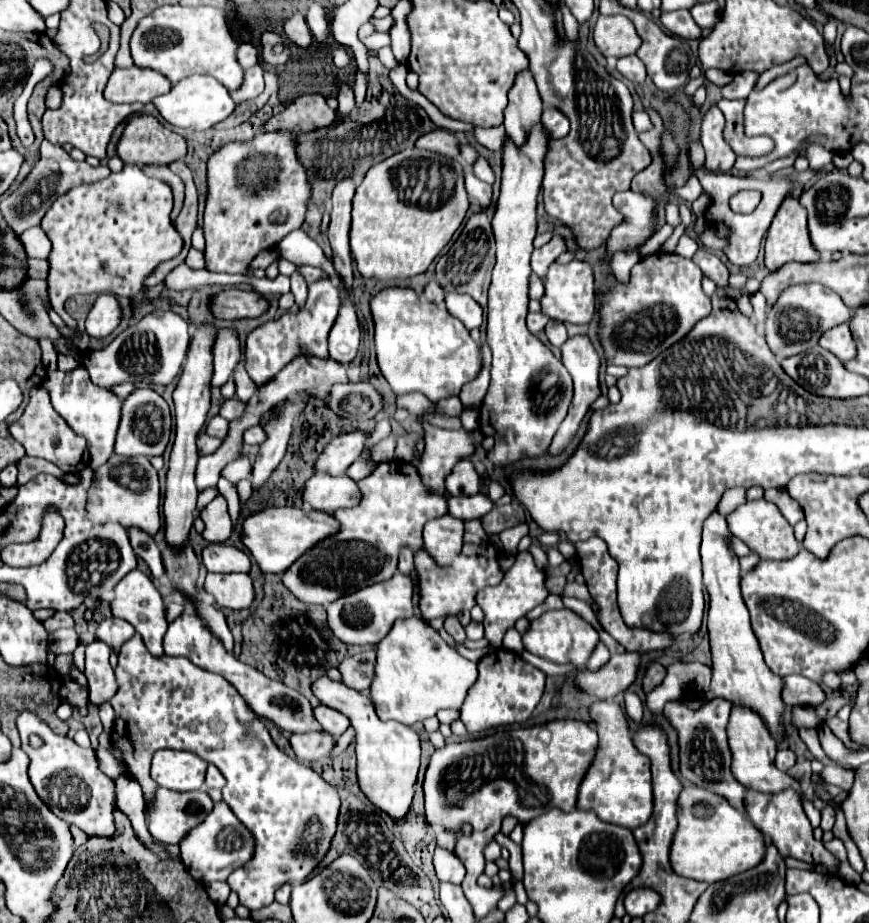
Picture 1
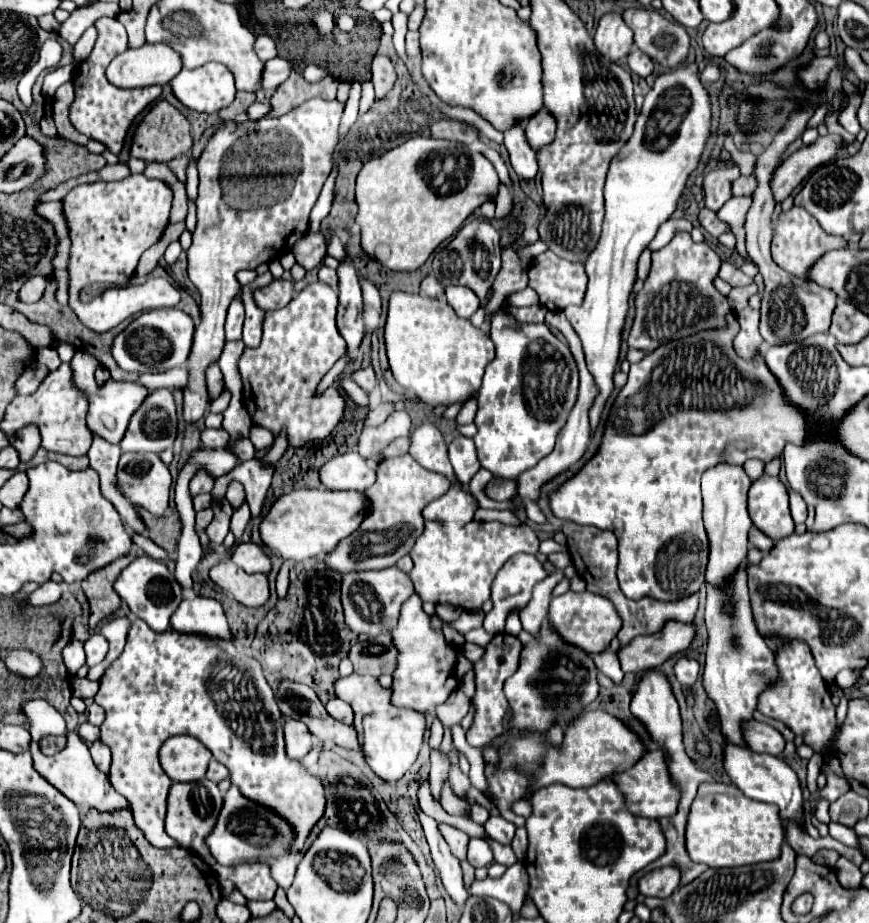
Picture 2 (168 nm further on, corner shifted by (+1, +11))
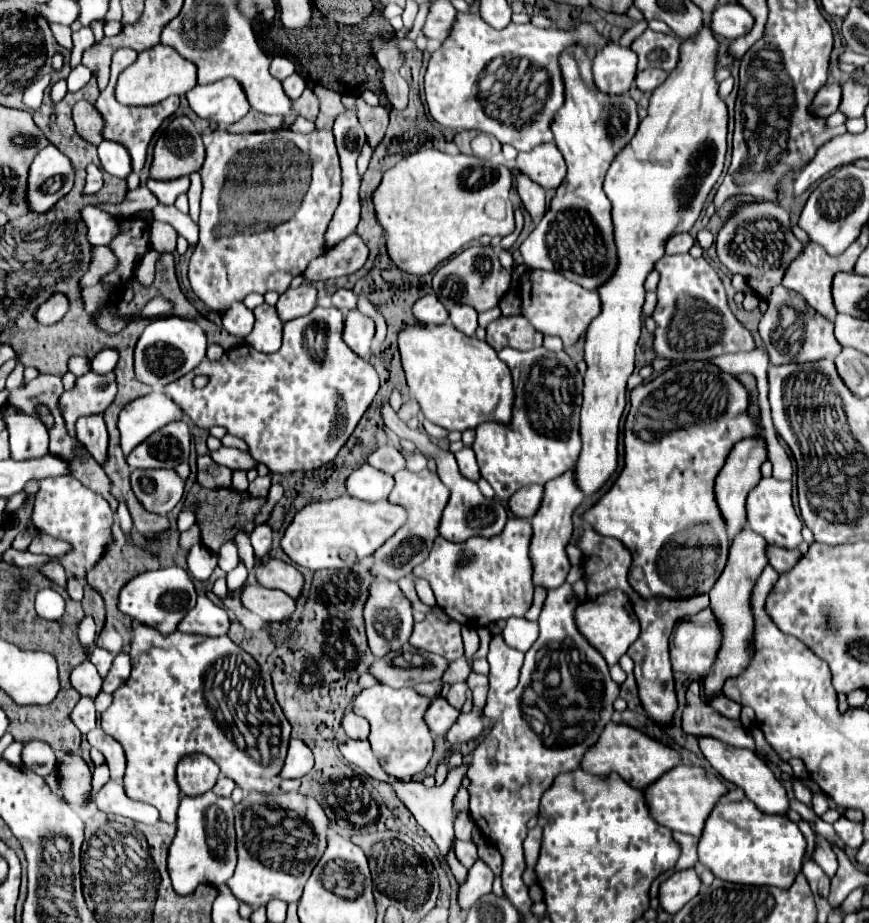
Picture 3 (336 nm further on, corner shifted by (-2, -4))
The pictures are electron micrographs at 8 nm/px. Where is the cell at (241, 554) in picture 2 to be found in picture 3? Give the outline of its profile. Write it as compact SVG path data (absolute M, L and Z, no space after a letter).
M268 559L266 563L258 565L256 579L264 587L288 593L292 599L298 599L302 595L304 575L294 565L288 565L282 559Z

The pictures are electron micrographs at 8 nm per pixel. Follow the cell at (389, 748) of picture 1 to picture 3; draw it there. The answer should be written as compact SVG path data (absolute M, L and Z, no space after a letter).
M376 685L376 687L370 687L370 689L364 689L362 693L358 693L352 701L352 709L356 715L368 719L370 723L370 745L372 745L372 751L376 755L380 755L380 761L386 769L388 775L396 777L396 779L410 779L414 777L416 773L424 771L428 761L432 759L432 751L434 751L434 739L430 735L430 729L428 725L424 723L424 711L428 709L430 705L430 697L424 697L420 693L416 693L414 689L392 689L392 687L384 687L384 685Z

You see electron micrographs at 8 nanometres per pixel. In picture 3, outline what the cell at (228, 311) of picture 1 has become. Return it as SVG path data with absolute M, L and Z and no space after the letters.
M304 283L298 289L288 289L278 299L278 315L282 321L290 321L296 317L308 315L316 307L316 287L312 283Z

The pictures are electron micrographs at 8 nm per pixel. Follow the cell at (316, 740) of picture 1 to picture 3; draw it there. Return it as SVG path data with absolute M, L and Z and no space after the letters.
M290 739L288 747L288 757L284 761L284 767L280 771L280 779L300 779L304 777L310 769L314 767L314 757L312 751L300 741L300 739Z

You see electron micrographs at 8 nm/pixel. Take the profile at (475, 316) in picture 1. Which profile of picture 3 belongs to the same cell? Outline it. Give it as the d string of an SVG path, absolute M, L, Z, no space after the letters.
M456 305L456 307L450 309L450 321L452 321L452 325L454 325L458 331L466 333L466 335L474 335L474 331L476 331L476 327L478 327L476 317L478 317L478 313L472 311L472 307Z

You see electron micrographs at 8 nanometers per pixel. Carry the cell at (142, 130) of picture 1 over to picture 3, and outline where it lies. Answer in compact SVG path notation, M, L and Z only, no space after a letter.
M182 115L176 117L166 131L160 133L154 147L154 161L150 167L150 177L160 181L178 179L200 171L204 163L204 143L202 135L194 123Z

